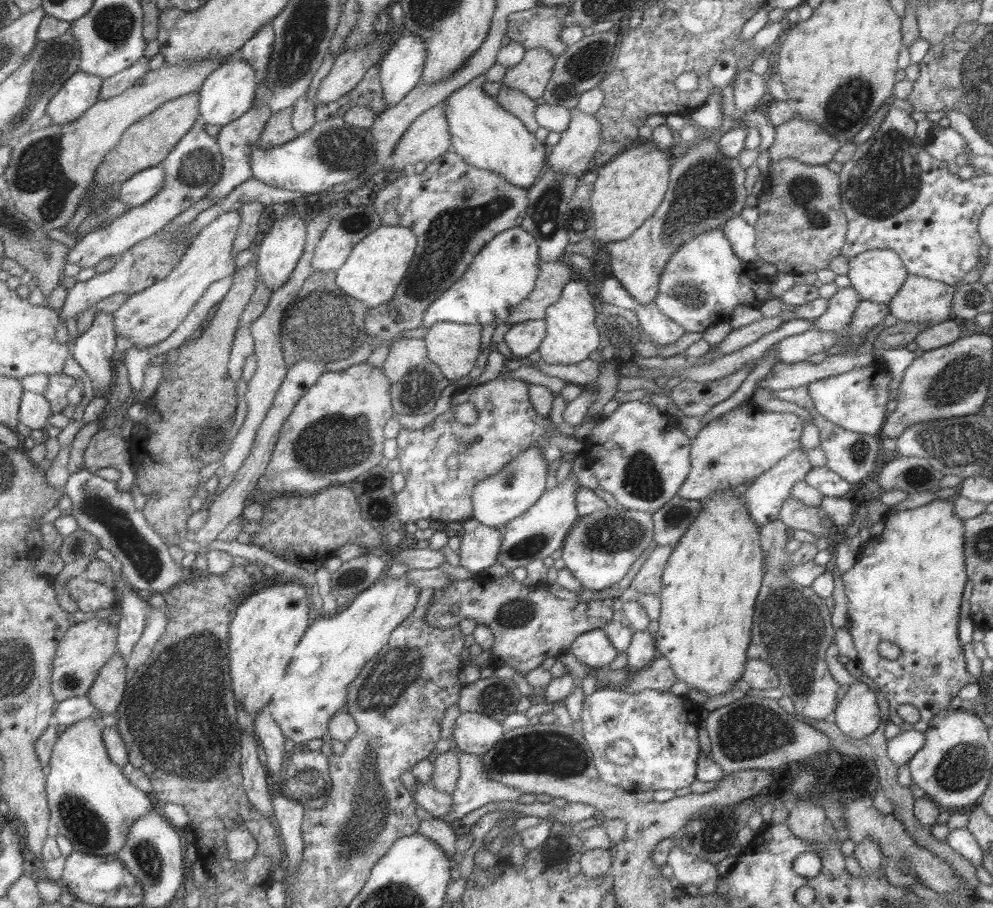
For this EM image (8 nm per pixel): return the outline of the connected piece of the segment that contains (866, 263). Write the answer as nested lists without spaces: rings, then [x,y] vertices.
[[[871,249],[848,260],[847,278],[863,300],[888,303],[904,284],[908,272],[889,249]]]

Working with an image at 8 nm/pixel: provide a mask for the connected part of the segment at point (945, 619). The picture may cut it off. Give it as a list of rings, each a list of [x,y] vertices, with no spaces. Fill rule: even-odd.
[[[932,499],[929,504],[898,512],[891,510],[881,520],[883,532],[870,536],[856,553],[854,566],[841,575],[844,594],[847,598],[850,633],[855,650],[857,665],[862,674],[875,682],[888,702],[888,721],[896,724],[901,731],[918,730],[925,732],[929,721],[939,711],[947,710],[949,700],[973,678],[965,671],[962,648],[957,637],[959,604],[965,586],[967,573],[964,564],[963,520],[955,516],[952,499]],[[892,642],[899,647],[900,654],[895,660],[879,655],[877,644]],[[899,704],[911,704],[919,711],[919,720],[912,725],[903,721],[895,710]]]

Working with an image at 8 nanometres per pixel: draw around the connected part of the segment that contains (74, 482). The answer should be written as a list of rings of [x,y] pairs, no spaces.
[[[85,468],[71,474],[65,489],[66,495],[73,501],[71,515],[78,529],[95,536],[99,547],[111,552],[119,560],[121,574],[131,588],[147,595],[162,594],[180,582],[179,578],[183,574],[180,564],[171,559],[161,536],[149,527],[141,510],[135,508],[130,490],[123,492],[117,481],[103,480]]]

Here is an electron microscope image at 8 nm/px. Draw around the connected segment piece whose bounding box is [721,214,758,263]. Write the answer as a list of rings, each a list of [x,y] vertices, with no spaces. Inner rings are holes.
[[[739,214],[726,220],[722,224],[721,230],[732,246],[732,250],[737,253],[737,258],[751,263],[758,258],[754,253],[755,229],[753,225],[745,223]]]

